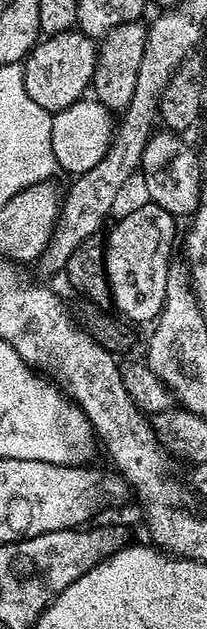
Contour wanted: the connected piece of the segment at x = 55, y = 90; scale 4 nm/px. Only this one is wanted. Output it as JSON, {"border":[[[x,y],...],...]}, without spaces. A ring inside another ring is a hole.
{"border":[[[79,30],[44,36],[22,61],[26,94],[30,94],[30,98],[42,106],[42,110],[53,114],[66,110],[89,91],[96,65],[97,47],[97,41],[93,37]]]}

